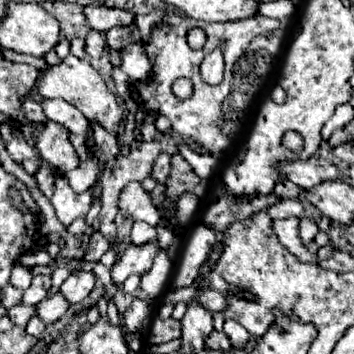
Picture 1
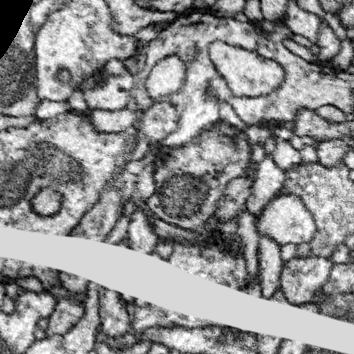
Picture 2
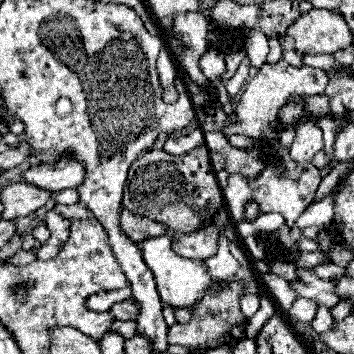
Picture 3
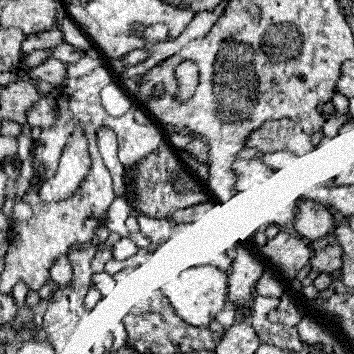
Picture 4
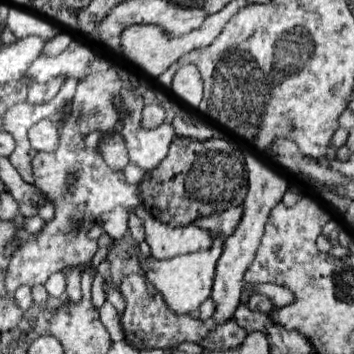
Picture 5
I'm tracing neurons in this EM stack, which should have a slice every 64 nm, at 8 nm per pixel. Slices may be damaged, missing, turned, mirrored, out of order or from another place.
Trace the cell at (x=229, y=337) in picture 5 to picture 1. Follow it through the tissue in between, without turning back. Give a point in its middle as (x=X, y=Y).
(x=218, y=341)

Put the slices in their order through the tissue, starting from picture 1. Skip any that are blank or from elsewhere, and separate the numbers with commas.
1, 3, 5, 4, 2

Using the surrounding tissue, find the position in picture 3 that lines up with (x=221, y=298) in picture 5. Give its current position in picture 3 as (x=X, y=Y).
(x=152, y=306)

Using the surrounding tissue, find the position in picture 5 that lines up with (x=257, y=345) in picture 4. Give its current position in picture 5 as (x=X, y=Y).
(x=240, y=335)

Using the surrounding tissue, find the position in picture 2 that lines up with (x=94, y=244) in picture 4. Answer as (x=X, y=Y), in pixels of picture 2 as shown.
(x=294, y=131)

